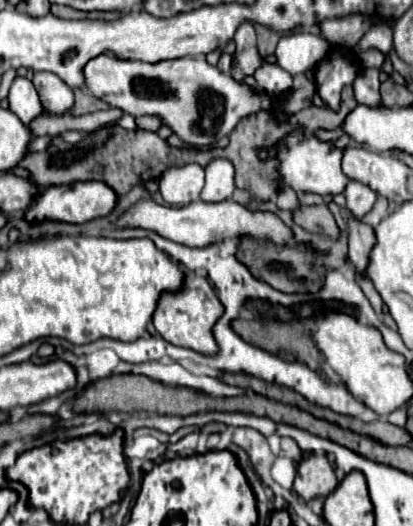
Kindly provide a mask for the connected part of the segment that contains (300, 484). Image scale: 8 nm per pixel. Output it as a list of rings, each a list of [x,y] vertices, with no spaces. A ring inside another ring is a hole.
[[[309,455],[299,463],[295,477],[295,493],[305,501],[313,497],[325,497],[337,487],[337,475],[325,455]]]

